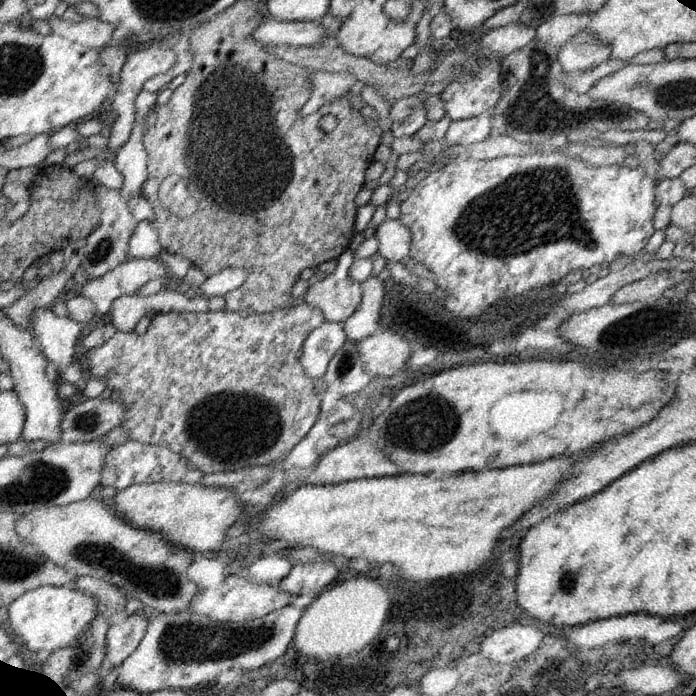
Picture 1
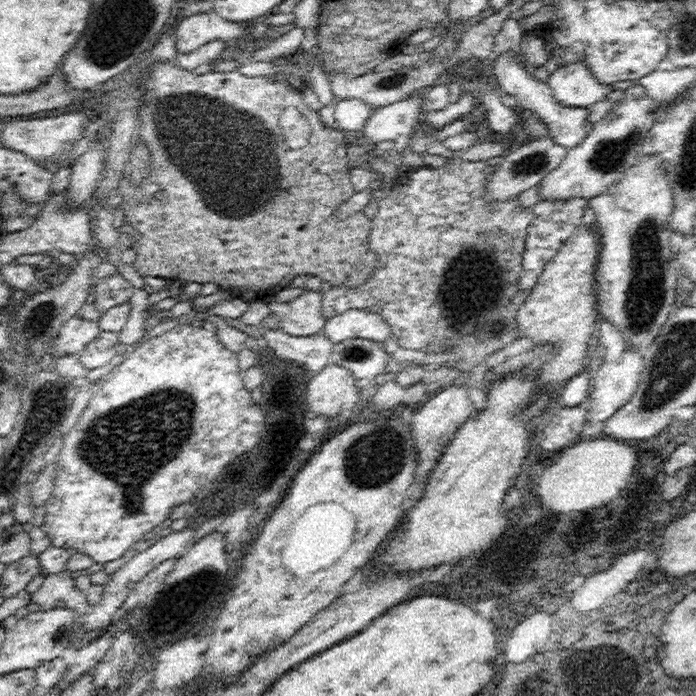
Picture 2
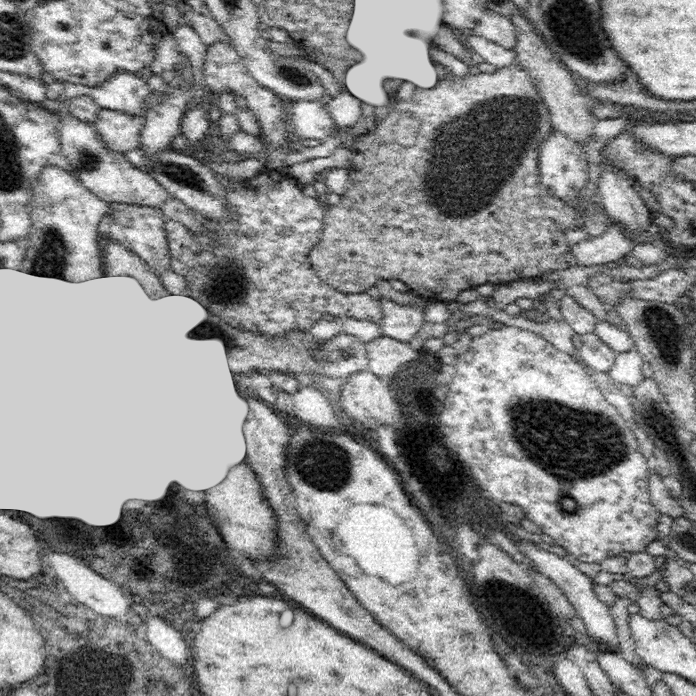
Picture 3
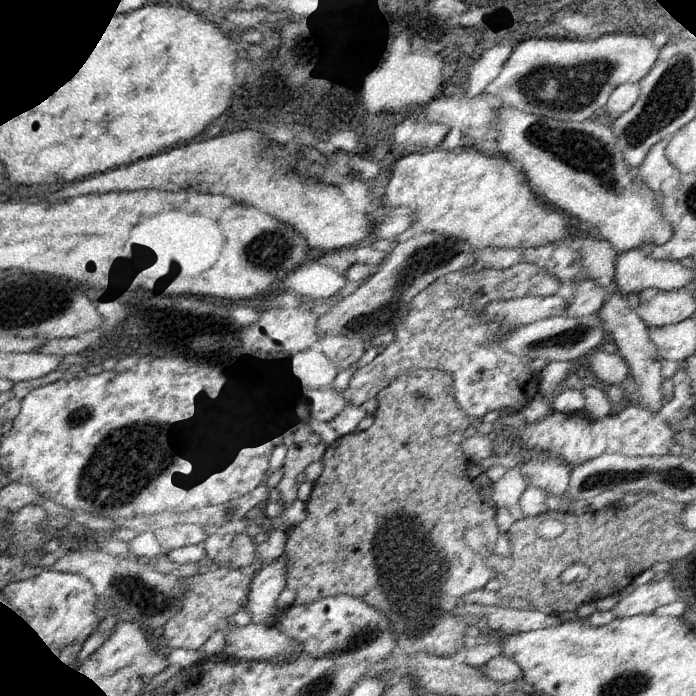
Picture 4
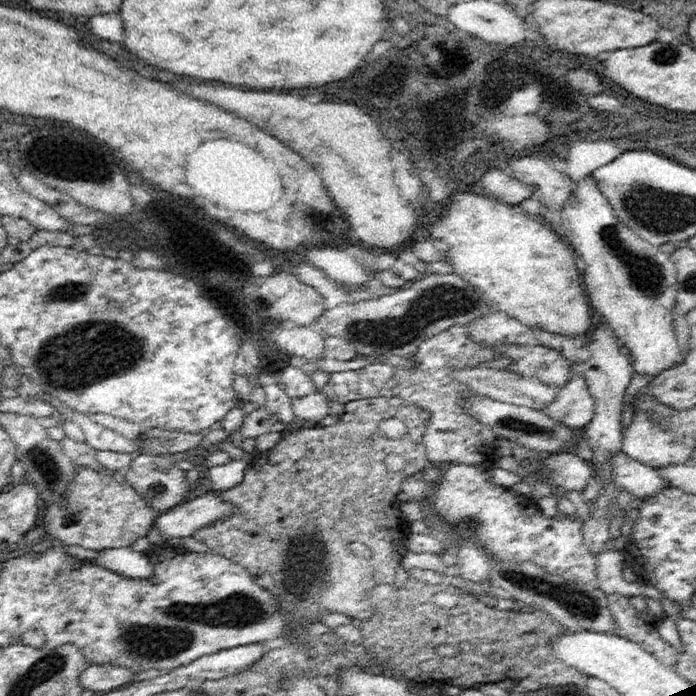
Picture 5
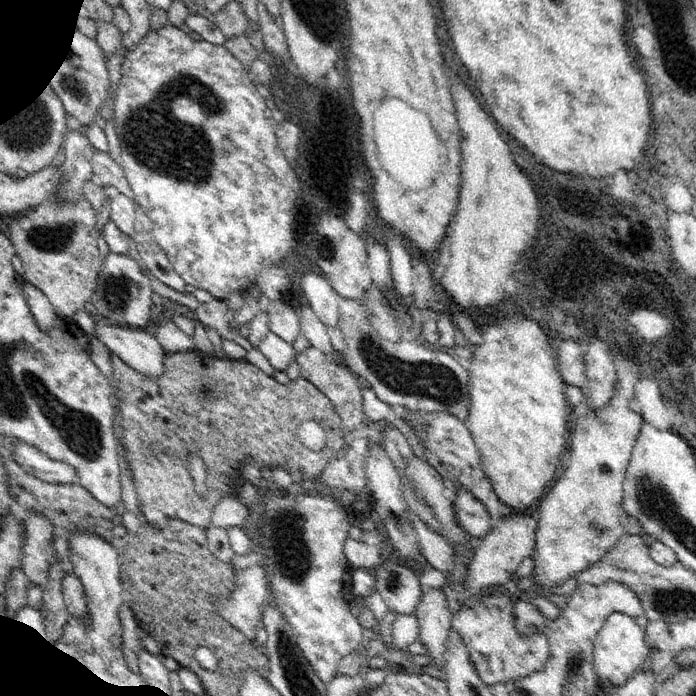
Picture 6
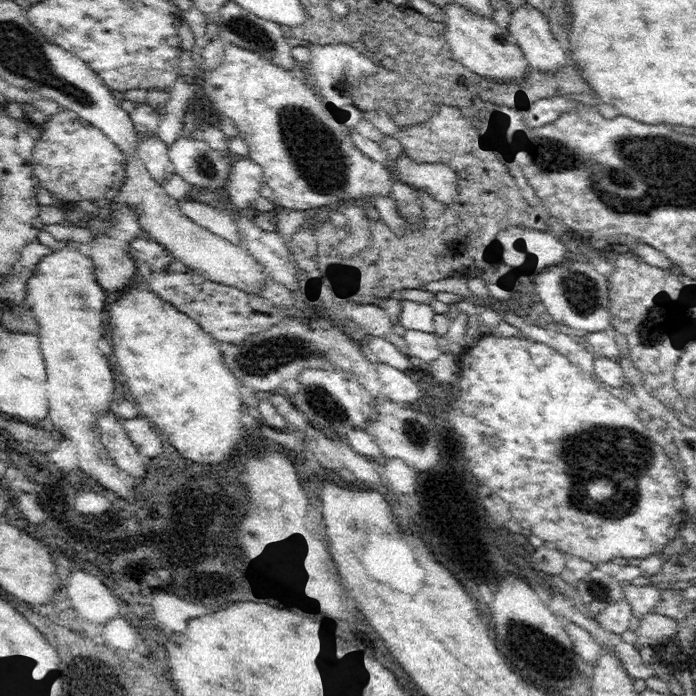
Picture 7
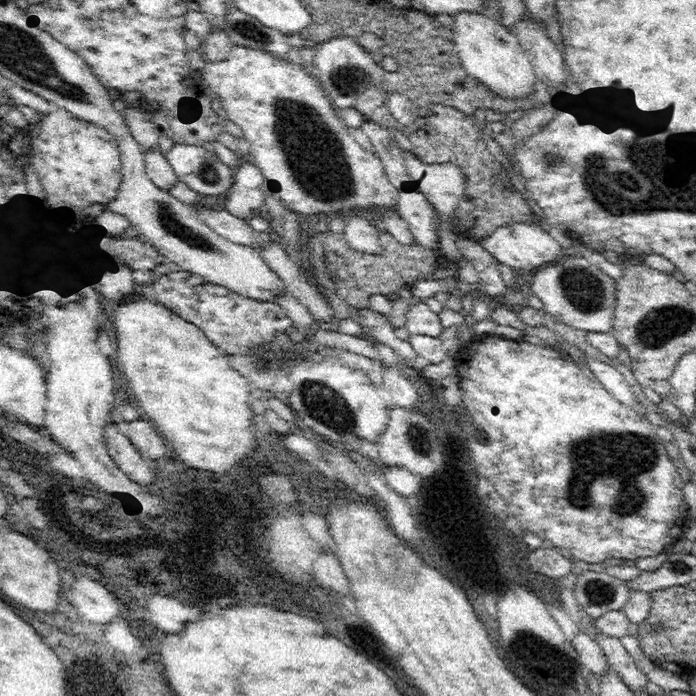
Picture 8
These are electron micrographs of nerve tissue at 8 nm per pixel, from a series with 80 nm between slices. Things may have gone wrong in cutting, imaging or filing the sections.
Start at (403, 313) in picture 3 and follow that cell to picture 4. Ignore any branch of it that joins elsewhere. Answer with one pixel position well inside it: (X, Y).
(324, 404)

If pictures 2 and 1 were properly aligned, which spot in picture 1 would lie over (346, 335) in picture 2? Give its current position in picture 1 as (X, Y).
(337, 341)

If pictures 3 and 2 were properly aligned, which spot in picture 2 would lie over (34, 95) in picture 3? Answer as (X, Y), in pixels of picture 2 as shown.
(661, 95)

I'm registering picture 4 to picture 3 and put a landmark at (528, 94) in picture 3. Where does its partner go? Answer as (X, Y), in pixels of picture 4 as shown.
(426, 649)

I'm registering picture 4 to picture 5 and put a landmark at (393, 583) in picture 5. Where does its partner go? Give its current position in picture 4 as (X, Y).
(492, 539)

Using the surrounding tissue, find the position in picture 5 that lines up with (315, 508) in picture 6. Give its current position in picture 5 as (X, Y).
(450, 476)

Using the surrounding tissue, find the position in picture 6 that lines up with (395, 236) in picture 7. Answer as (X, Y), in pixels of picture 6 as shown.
(256, 427)

